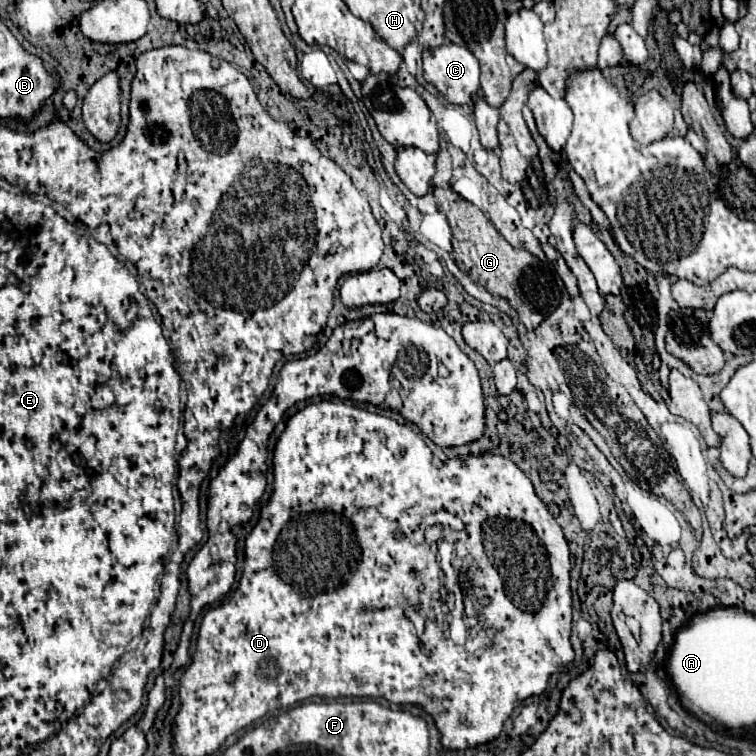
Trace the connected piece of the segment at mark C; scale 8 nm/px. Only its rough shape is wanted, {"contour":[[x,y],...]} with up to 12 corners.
{"contour":[[453,43],[423,51],[425,81],[473,107],[479,61]]}

